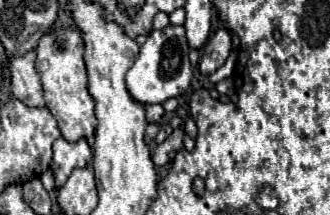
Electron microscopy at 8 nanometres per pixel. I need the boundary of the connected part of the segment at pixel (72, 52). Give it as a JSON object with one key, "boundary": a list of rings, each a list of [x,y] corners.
{"boundary":[[[55,27],[39,39],[35,69],[41,77],[45,107],[57,119],[61,135],[67,141],[89,139],[89,143],[93,143],[93,133],[97,125],[93,113],[95,101],[87,91],[87,69],[85,69],[83,53],[85,53],[85,41],[77,29]]]}

